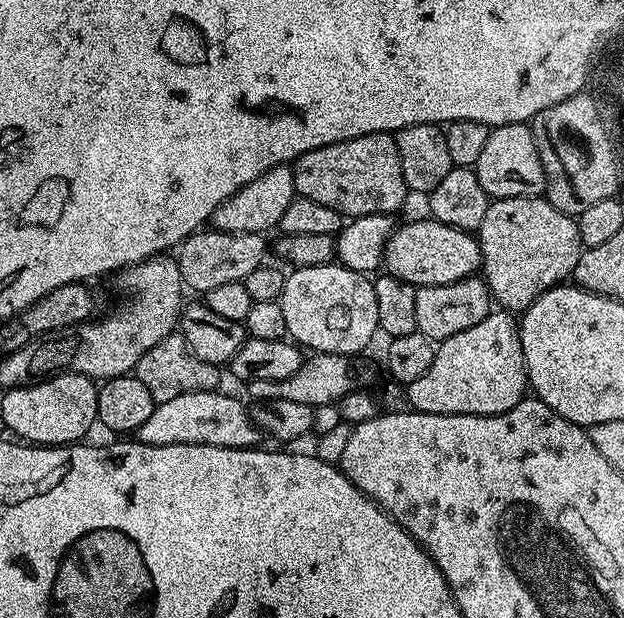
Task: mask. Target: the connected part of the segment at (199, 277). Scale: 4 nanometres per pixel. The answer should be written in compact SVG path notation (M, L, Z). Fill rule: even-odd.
M200 230L187 237L177 248L179 269L183 275L184 285L199 294L209 290L217 290L217 286L225 286L225 282L244 281L253 270L265 264L263 255L269 252L269 244L260 234L233 234L218 230Z

